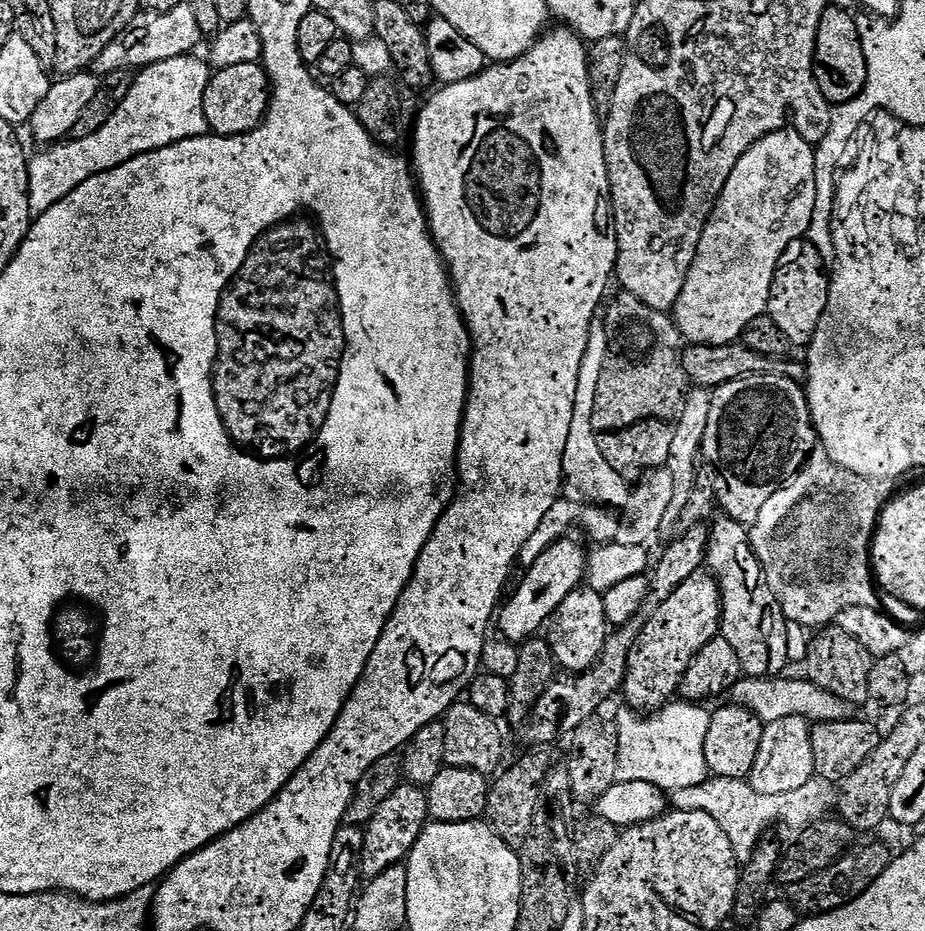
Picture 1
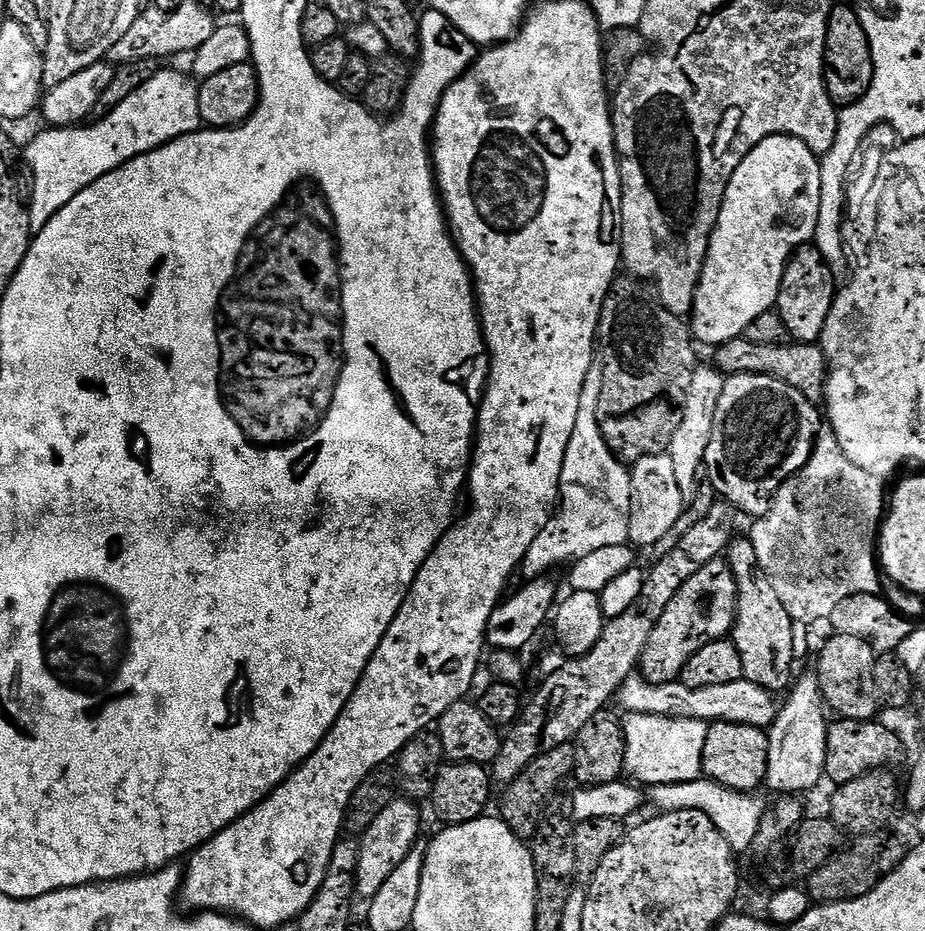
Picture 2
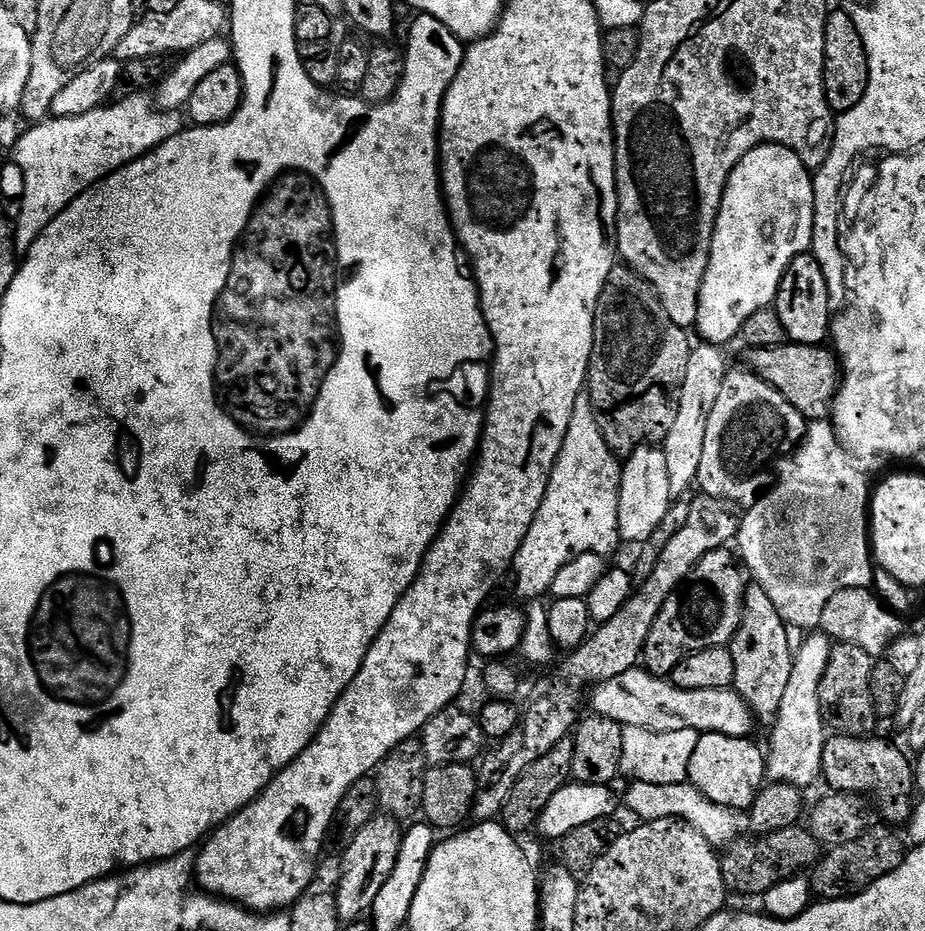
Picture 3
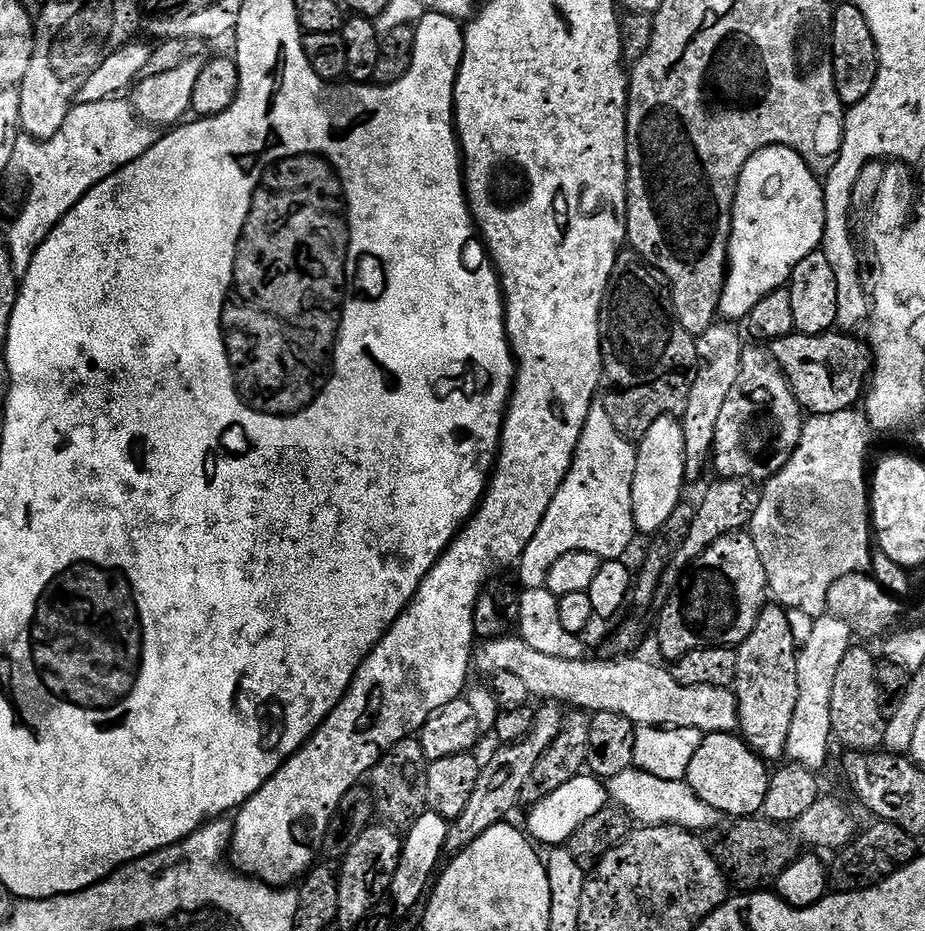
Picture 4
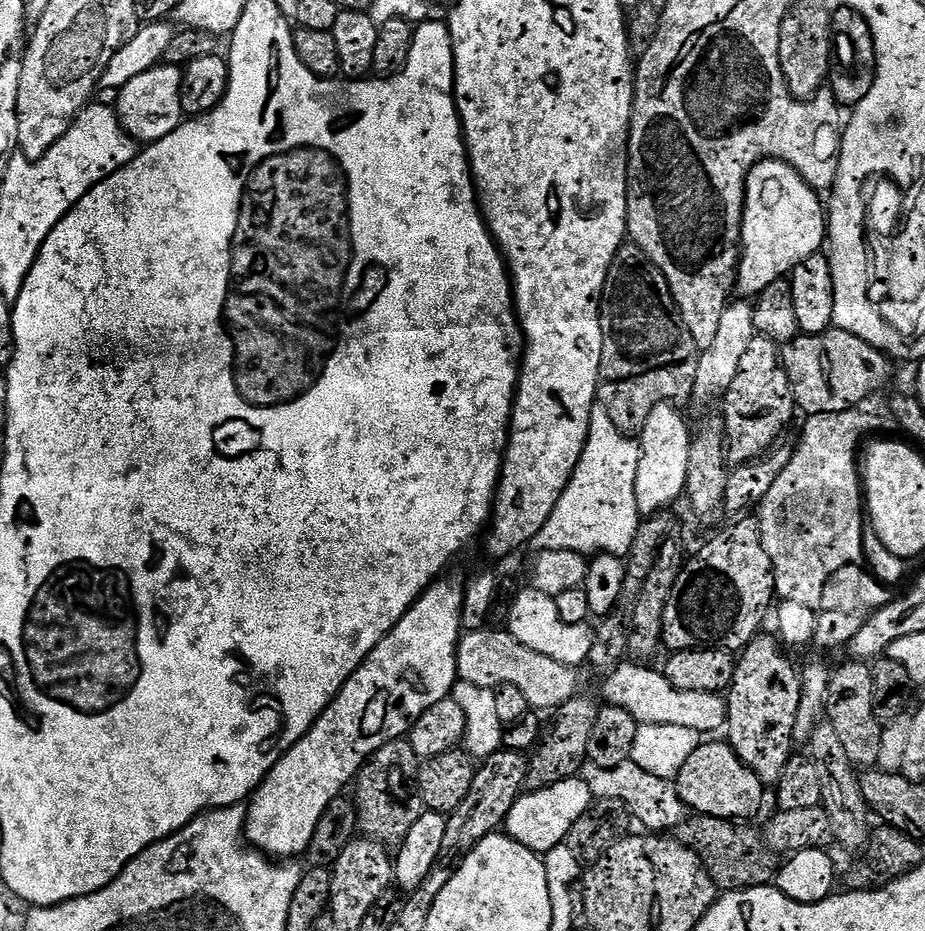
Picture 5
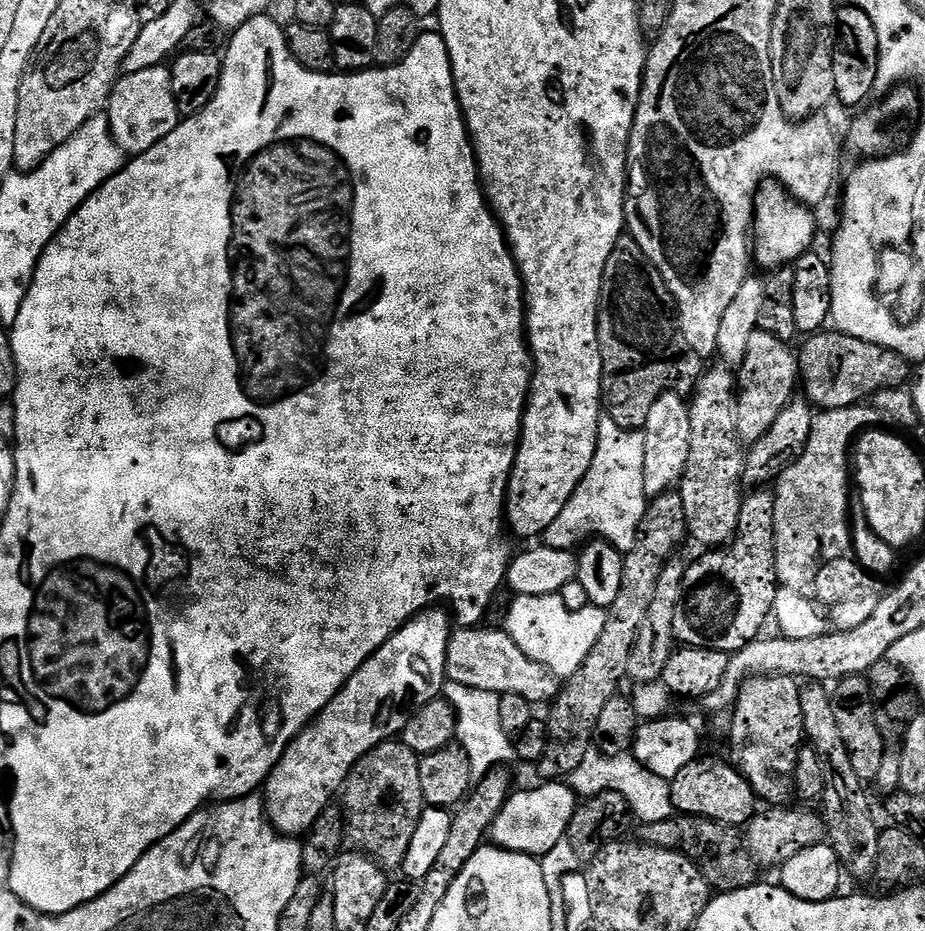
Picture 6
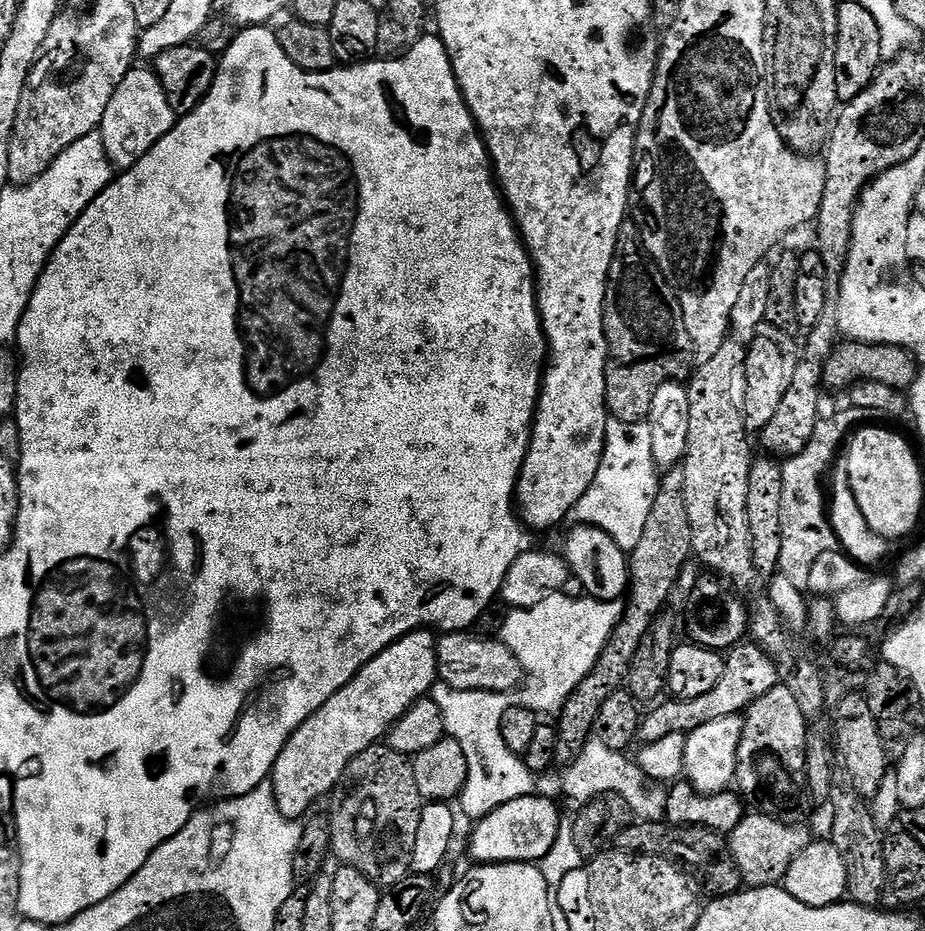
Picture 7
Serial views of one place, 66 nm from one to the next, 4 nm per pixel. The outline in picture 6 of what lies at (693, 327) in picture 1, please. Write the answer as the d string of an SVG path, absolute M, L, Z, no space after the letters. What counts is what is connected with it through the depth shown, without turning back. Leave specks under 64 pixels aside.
M765 179L757 188L754 197L754 260L764 267L764 270L775 270L785 266L795 265L796 259L813 247L812 239L816 236L816 220L812 217L813 209L807 204L801 204L787 188L778 180Z

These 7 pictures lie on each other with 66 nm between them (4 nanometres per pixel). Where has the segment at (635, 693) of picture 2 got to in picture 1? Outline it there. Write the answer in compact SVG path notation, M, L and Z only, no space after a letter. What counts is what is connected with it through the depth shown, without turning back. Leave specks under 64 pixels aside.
M742 678L732 687L730 696L740 707L753 712L766 724L782 722L782 718L800 716L803 720L821 724L822 722L842 722L854 716L853 705L842 698L822 690L807 678L784 680L785 678Z

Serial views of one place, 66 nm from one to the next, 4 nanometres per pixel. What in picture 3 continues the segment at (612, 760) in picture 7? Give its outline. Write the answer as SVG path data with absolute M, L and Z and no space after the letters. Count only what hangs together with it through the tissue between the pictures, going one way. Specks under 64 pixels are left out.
M637 780L630 783L628 793L622 800L641 821L650 820L683 820L693 824L713 846L727 846L741 835L739 811L723 808L698 791L691 782L676 785L655 785L654 782Z

